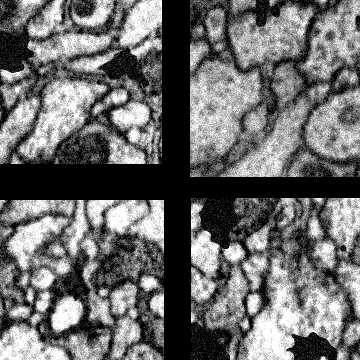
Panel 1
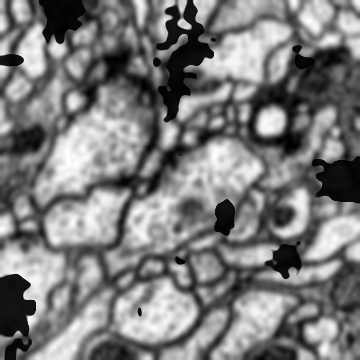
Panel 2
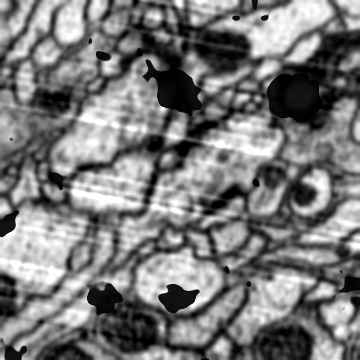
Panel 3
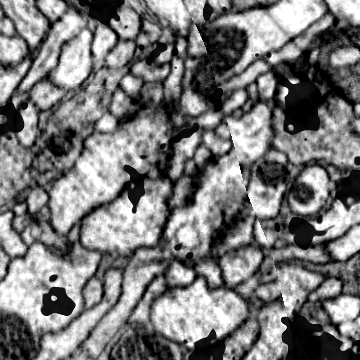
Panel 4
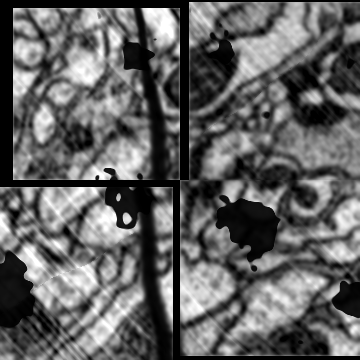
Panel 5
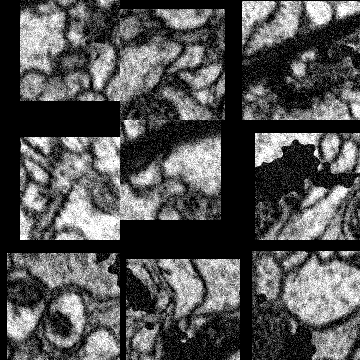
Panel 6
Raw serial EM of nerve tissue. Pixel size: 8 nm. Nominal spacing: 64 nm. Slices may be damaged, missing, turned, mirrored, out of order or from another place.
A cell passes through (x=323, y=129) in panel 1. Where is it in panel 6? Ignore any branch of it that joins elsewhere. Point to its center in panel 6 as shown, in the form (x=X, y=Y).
(x=319, y=294)

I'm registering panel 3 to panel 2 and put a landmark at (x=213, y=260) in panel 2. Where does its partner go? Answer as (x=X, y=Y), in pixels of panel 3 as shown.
(x=234, y=234)

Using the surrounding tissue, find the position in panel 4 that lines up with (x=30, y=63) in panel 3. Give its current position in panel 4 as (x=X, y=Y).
(x=33, y=105)

